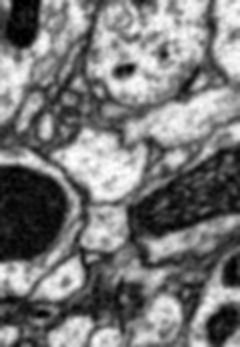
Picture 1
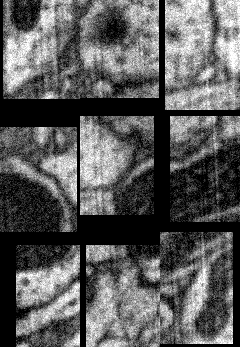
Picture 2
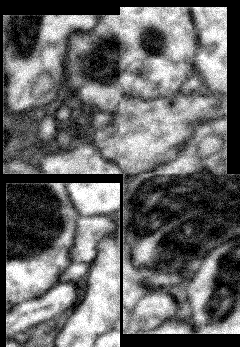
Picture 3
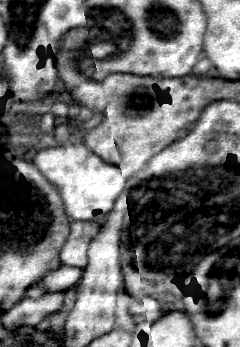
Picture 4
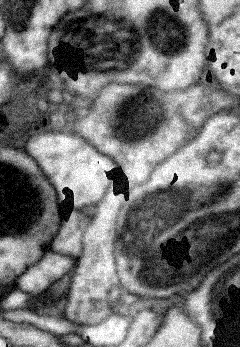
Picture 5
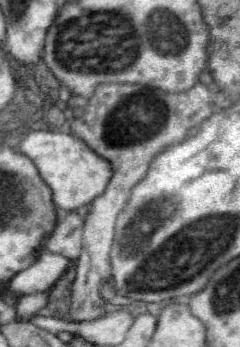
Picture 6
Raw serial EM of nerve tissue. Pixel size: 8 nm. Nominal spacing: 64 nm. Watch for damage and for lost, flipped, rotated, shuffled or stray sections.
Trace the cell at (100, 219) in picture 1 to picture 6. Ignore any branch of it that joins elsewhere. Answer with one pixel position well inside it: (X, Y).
(66, 240)

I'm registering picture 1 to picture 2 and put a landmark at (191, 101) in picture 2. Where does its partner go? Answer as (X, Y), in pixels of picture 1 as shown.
(186, 107)

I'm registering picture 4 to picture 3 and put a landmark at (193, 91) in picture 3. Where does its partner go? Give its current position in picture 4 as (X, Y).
(203, 73)

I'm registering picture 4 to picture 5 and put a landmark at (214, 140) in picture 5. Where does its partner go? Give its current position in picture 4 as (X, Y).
(211, 128)

